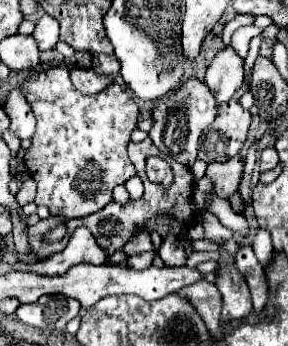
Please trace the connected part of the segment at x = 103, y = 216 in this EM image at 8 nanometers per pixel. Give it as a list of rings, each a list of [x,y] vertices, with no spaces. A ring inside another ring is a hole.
[[[146,137],[146,139],[140,141],[140,143],[130,143],[130,145],[128,145],[128,155],[130,155],[130,161],[132,161],[137,175],[144,184],[144,195],[142,195],[138,201],[128,201],[126,205],[108,203],[102,211],[98,211],[98,213],[94,213],[94,215],[88,215],[88,217],[84,217],[84,219],[66,219],[66,221],[64,221],[62,217],[54,217],[52,225],[66,223],[66,227],[68,227],[68,237],[70,237],[70,233],[72,233],[76,227],[80,227],[80,225],[88,227],[88,229],[92,231],[94,239],[98,241],[98,245],[100,245],[108,255],[120,251],[120,249],[126,245],[126,241],[132,239],[132,237],[134,237],[136,233],[140,233],[140,231],[146,231],[146,233],[158,231],[158,235],[160,235],[162,239],[166,239],[170,233],[174,233],[176,237],[178,237],[178,235],[184,235],[186,229],[188,229],[188,225],[190,225],[190,201],[192,201],[192,185],[194,185],[194,175],[192,175],[192,171],[190,171],[186,165],[178,163],[178,177],[176,177],[174,183],[166,189],[166,187],[162,187],[162,185],[150,183],[146,176],[146,159],[152,157],[152,155],[160,155],[160,151],[154,147],[154,143],[152,143],[150,137]]]

